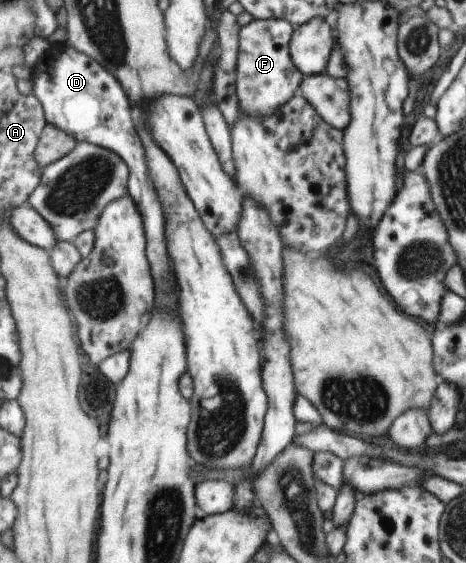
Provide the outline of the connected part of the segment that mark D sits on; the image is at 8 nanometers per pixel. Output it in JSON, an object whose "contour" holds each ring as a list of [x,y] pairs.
{"contour":[[[66,43],[64,52],[52,62],[42,63],[40,74],[33,82],[33,93],[41,99],[49,123],[73,135],[78,141],[86,141],[112,150],[118,154],[130,170],[129,196],[134,198],[146,226],[149,240],[147,255],[153,270],[156,286],[156,307],[160,310],[178,310],[181,290],[172,266],[170,266],[169,249],[166,240],[166,216],[162,200],[158,196],[154,178],[150,174],[150,162],[142,138],[138,136],[132,111],[132,100],[126,94],[124,84],[104,68],[98,60],[76,50]]]}

